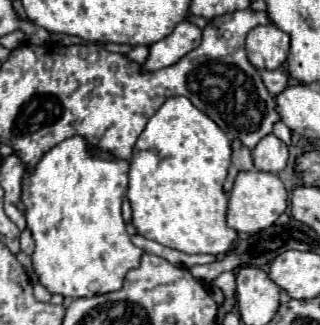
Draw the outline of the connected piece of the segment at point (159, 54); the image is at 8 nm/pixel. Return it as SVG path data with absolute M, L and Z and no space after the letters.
M180 22L170 36L150 46L150 56L142 64L142 72L154 72L176 64L182 56L200 44L202 30L192 22Z

